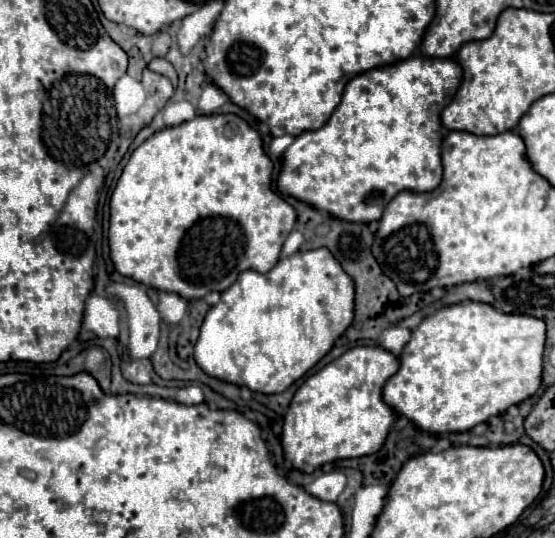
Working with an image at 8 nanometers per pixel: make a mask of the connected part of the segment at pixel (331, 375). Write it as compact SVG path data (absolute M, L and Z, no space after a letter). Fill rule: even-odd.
M355 346L347 350L343 356L327 364L321 372L309 376L301 388L295 392L289 410L283 420L281 444L285 458L301 472L313 472L327 462L343 460L343 458L359 458L367 454L375 454L383 448L389 430L393 428L397 414L391 406L383 402L383 386L385 382L399 370L399 358L381 346Z

